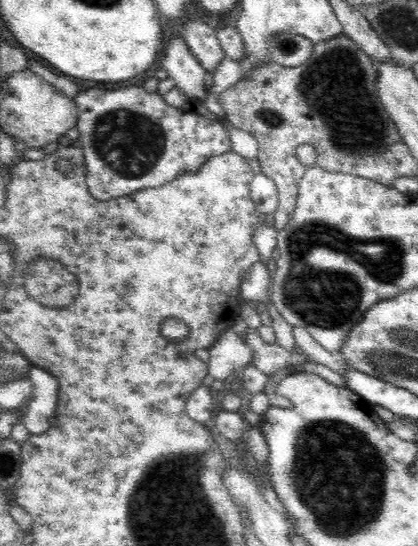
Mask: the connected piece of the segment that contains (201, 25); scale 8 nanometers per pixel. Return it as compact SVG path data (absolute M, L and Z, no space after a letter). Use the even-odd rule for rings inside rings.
M203 18L188 20L182 25L184 40L190 53L195 55L206 72L213 74L224 56L216 31Z

